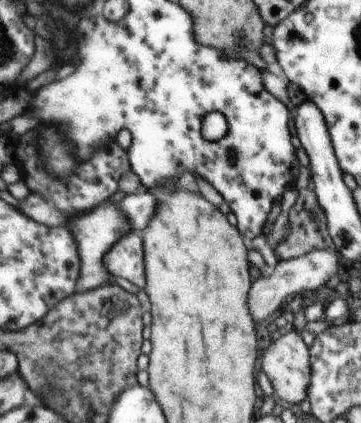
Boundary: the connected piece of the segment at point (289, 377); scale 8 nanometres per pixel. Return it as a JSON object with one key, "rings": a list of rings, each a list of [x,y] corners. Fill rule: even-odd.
{"rings":[[[287,329],[275,338],[269,338],[262,356],[262,371],[269,377],[274,388],[274,395],[297,407],[307,398],[310,380],[310,348],[305,344],[300,331]]]}

